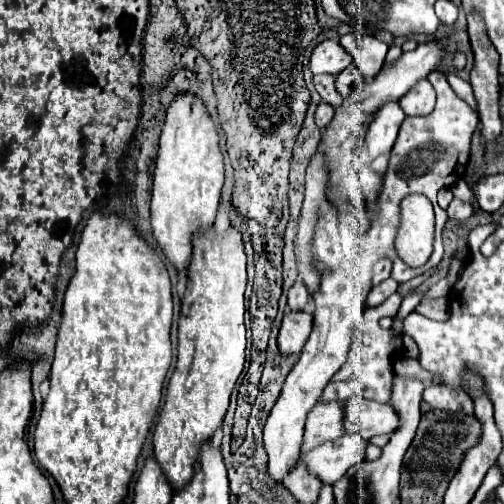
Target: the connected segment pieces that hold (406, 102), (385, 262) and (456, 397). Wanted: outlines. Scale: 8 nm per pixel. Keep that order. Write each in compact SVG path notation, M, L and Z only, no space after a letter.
M426 78L418 80L416 86L412 86L412 90L400 98L400 106L406 116L426 116L434 110L434 104L436 92L432 90L432 84Z
M388 259L379 260L374 264L374 272L372 277L372 288L382 281L388 279L391 275L392 264Z
M430 384L424 390L424 402L428 402L432 408L438 410L450 410L450 412L462 412L466 416L474 416L474 402L468 394L448 390L448 386L436 386Z

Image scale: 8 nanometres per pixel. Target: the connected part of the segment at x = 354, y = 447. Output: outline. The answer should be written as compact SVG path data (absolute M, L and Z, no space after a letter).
M344 434L336 442L324 442L324 446L306 452L304 466L324 484L334 484L350 466L364 460L364 454L366 442L358 434Z

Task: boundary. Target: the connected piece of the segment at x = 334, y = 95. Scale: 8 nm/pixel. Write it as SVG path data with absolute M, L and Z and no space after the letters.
M320 74L320 76L314 76L314 86L326 104L338 108L342 104L342 96L338 94L334 80L336 78L332 74Z

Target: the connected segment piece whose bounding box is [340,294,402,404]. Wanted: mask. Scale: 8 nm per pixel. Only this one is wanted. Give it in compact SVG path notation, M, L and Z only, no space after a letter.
M392 294L384 304L380 304L380 308L368 308L366 310L366 326L364 326L364 336L362 342L352 342L350 346L350 354L348 354L348 362L342 366L340 370L340 378L354 378L358 382L362 382L362 392L360 396L368 398L368 400L376 400L376 402L390 402L390 394L392 394L392 380L394 380L394 368L392 368L392 358L396 354L396 346L394 346L394 332L392 330L384 330L378 320L382 316L396 316L398 308L400 308L402 296L400 294Z

